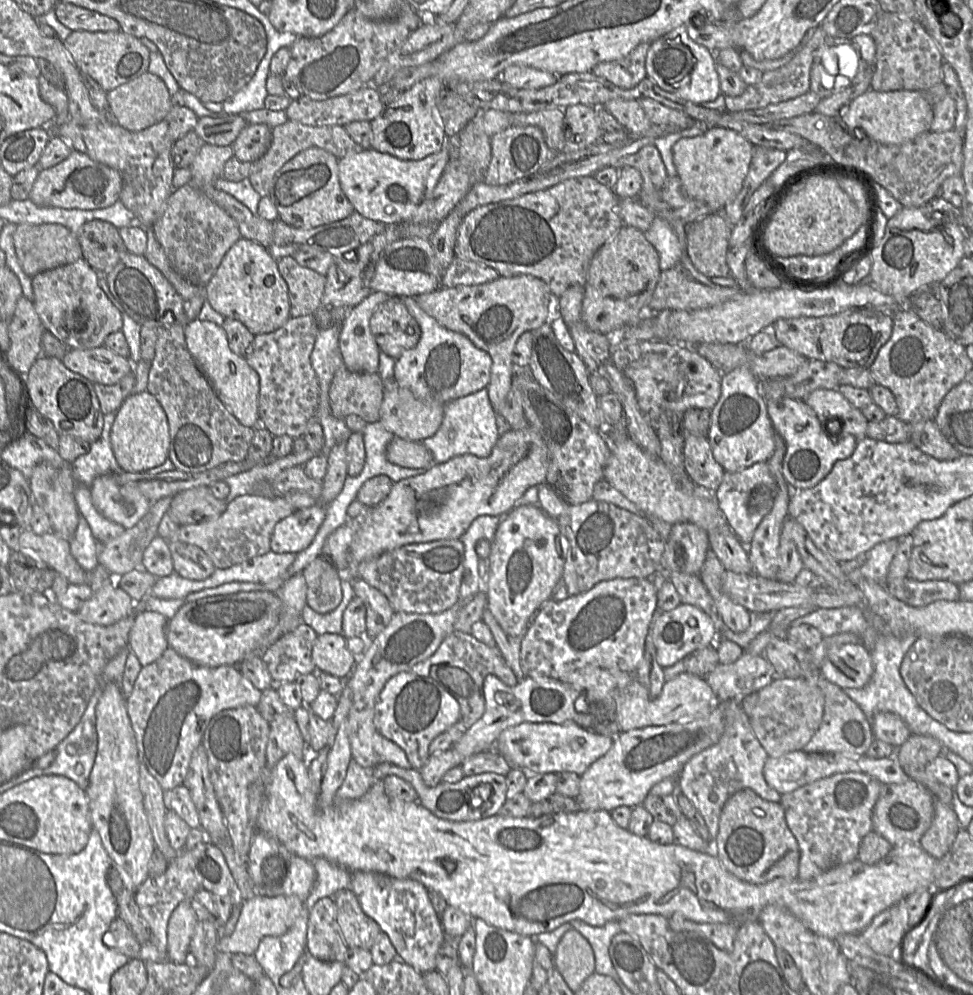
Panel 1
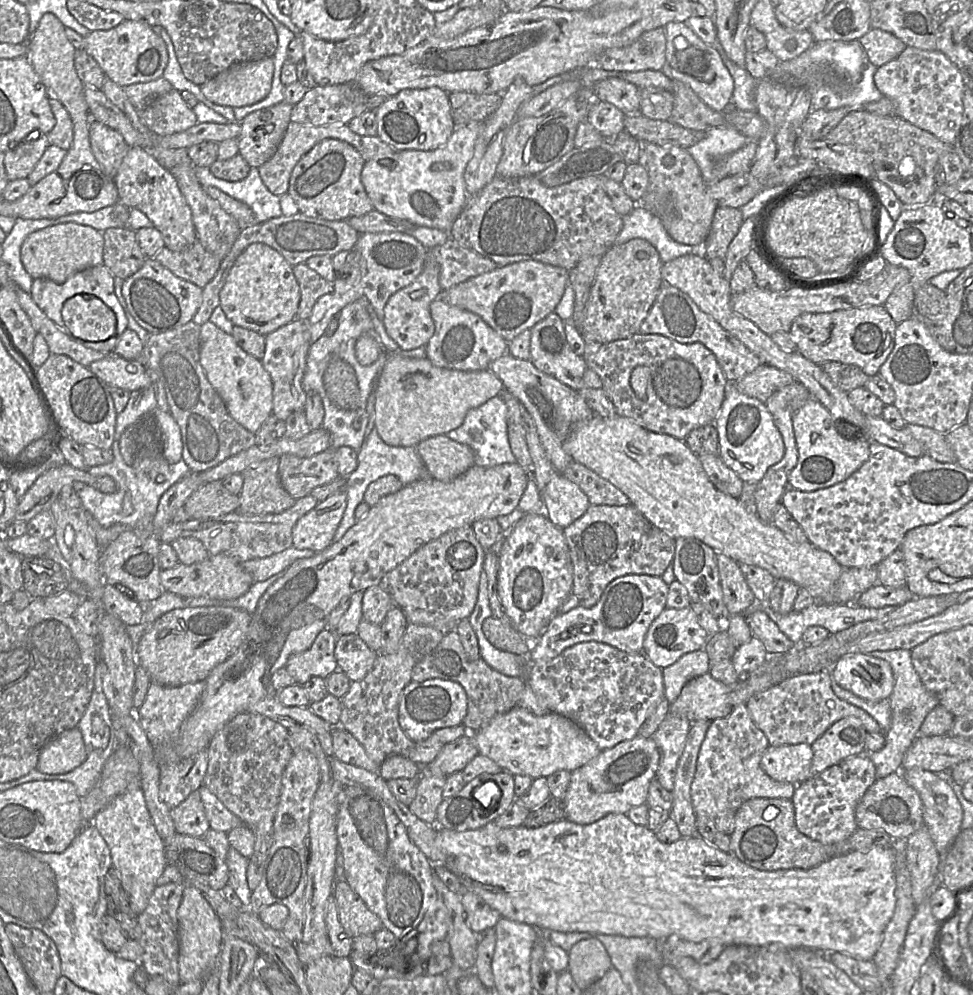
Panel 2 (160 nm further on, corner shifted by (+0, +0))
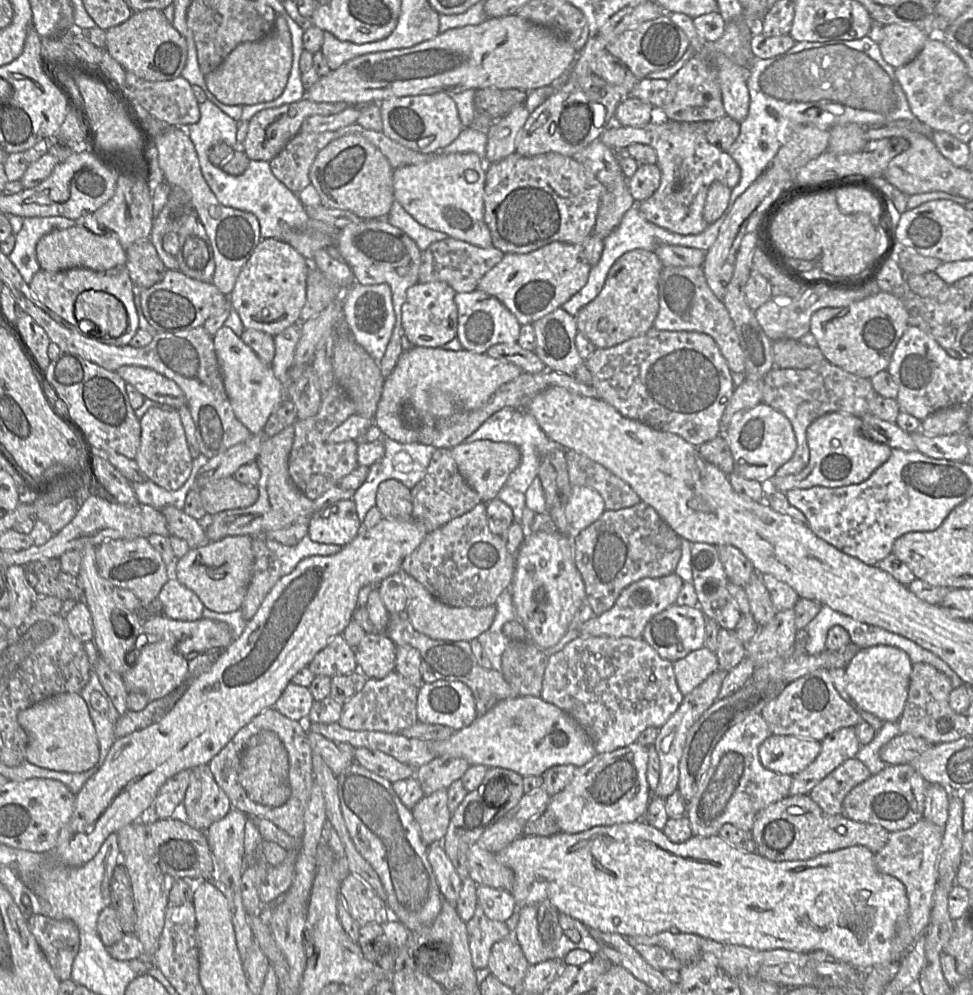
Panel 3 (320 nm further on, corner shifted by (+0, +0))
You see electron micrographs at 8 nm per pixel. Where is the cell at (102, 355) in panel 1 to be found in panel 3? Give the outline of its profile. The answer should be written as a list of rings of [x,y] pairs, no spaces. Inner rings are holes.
[[[124,365],[119,367],[116,373],[126,383],[133,385],[145,398],[175,409],[186,405],[185,394],[178,384],[150,368]]]

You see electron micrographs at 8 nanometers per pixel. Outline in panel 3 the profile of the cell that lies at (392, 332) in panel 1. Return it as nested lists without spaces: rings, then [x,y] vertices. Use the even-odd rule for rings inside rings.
[[[446,282],[416,283],[406,293],[401,308],[404,336],[412,346],[441,348],[457,336],[458,311],[454,298],[457,293]]]

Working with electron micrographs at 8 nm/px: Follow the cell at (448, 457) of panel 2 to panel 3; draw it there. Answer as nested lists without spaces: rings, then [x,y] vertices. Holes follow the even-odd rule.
[[[491,440],[461,443],[451,448],[451,454],[464,480],[484,502],[497,498],[500,490],[506,485],[509,475],[521,461],[521,453],[517,446]]]

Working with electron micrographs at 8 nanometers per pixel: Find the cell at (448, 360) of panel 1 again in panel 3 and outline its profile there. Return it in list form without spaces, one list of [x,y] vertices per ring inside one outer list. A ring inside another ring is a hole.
[[[475,289],[472,292],[457,293],[454,301],[458,311],[456,339],[461,349],[482,354],[495,344],[516,343],[521,324],[497,298]]]

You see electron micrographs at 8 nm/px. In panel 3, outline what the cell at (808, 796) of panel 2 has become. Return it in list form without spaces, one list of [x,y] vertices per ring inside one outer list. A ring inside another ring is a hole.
[[[857,757],[851,758],[818,783],[809,797],[827,814],[841,815],[846,795],[870,777],[871,773],[866,765]]]

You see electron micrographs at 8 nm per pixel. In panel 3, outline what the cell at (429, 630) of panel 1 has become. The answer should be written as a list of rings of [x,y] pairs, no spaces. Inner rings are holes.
[[[396,670],[382,679],[369,678],[364,687],[342,705],[339,723],[349,730],[398,734],[418,722],[418,688],[407,682]]]

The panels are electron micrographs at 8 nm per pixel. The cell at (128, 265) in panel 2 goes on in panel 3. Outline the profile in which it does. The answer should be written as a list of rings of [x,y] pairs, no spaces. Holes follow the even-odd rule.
[[[150,238],[133,243],[126,249],[126,256],[125,266],[137,289],[161,281],[167,271]]]

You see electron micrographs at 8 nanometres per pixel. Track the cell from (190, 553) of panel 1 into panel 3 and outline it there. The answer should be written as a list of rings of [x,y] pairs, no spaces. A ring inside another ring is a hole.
[[[165,506],[160,511],[166,518],[168,536],[176,536],[185,540],[190,549],[197,548],[208,542],[203,522],[196,520],[182,509],[174,506]]]

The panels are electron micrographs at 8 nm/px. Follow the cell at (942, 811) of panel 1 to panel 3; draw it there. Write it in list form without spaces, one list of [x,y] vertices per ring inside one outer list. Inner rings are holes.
[[[770,735],[759,747],[761,764],[778,774],[794,776],[819,755],[821,742],[791,735]]]

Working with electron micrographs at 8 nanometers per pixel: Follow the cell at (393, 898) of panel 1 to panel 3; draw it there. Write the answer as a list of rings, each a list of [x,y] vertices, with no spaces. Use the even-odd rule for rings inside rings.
[[[355,761],[337,779],[347,830],[357,851],[378,874],[391,916],[409,932],[429,926],[441,911],[443,896],[412,810],[400,801],[390,781]]]

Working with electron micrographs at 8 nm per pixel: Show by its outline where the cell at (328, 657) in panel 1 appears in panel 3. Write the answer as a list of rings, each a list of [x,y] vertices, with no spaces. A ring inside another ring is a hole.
[[[366,633],[354,648],[358,671],[382,679],[395,671],[396,644],[385,633]]]

